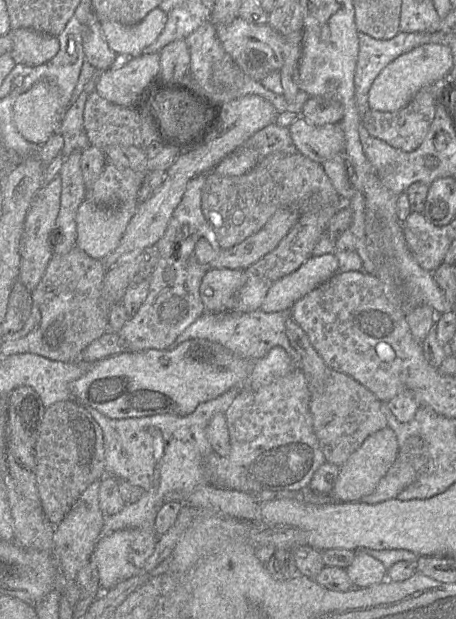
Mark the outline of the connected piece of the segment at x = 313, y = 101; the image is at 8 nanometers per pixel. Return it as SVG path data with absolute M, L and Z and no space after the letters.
M310 97L304 104L300 116L315 126L339 123L344 108L341 102L332 97Z

